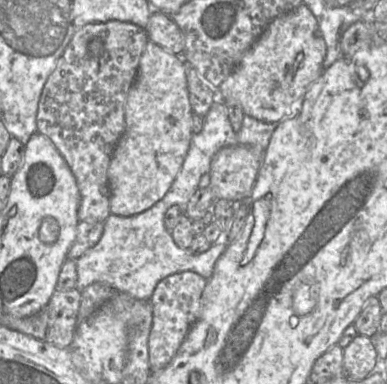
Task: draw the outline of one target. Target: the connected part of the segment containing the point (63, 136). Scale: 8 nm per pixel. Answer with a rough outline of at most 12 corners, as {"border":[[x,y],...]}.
{"border":[[119,20],[73,35],[37,132],[76,179],[111,215],[108,168],[148,41]]}

